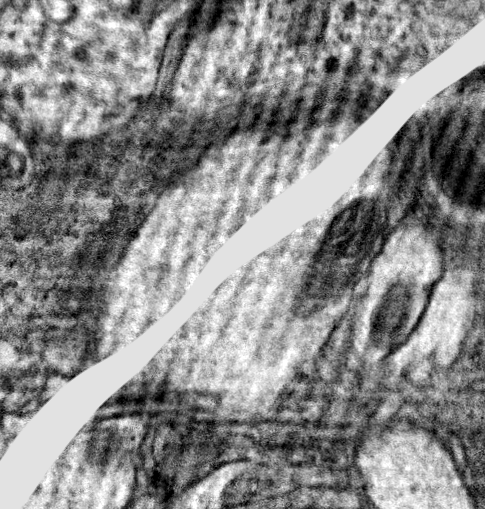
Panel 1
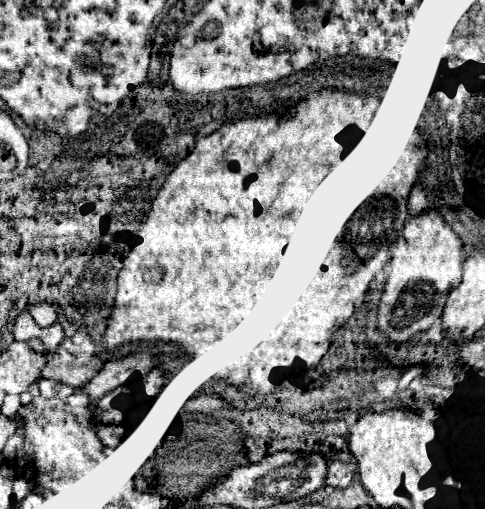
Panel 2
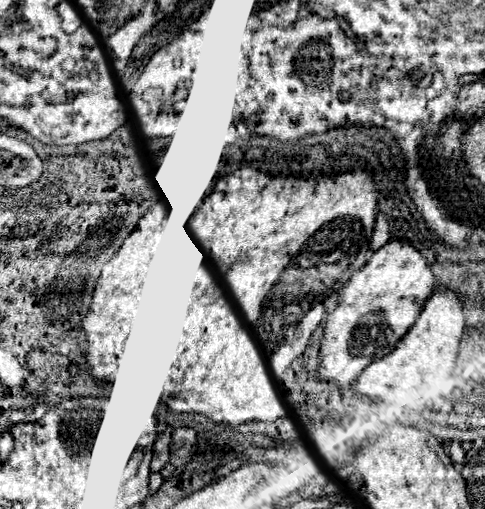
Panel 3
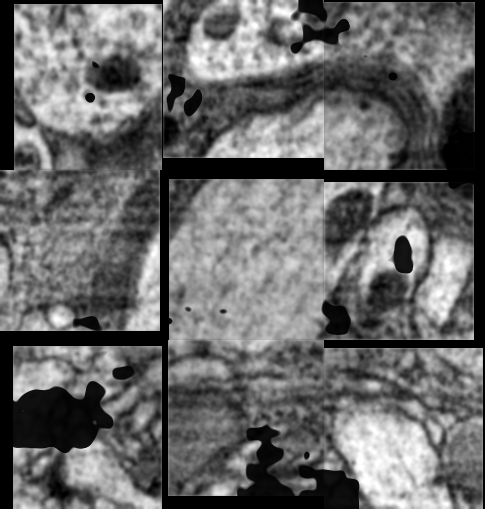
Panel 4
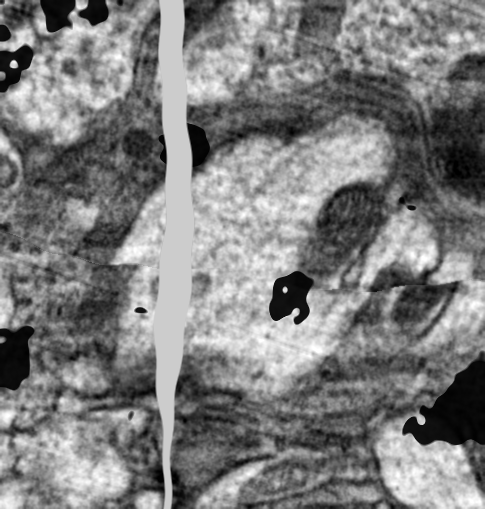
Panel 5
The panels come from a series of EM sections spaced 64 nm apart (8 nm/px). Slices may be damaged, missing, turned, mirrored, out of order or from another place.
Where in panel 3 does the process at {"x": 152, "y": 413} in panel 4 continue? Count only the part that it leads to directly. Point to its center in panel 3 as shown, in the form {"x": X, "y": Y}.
{"x": 54, "y": 470}

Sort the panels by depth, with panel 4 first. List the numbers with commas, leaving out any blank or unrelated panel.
4, 2, 5, 1, 3

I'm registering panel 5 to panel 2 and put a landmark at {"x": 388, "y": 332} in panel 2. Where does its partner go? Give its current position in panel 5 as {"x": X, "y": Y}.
{"x": 400, "y": 320}

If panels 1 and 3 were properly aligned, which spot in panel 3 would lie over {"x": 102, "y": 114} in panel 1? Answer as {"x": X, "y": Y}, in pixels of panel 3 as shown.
{"x": 105, "y": 112}

